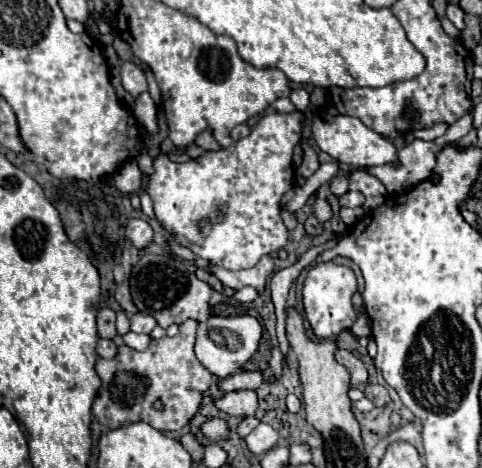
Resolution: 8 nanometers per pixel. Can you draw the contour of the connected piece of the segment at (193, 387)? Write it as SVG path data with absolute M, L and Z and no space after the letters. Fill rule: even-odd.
M188 319L180 325L176 337L152 339L146 351L134 351L128 345L122 345L114 359L98 359L96 373L102 385L92 403L94 417L110 429L136 421L146 421L164 433L186 427L196 415L204 391L208 391L212 381L212 373L196 359L194 353L196 329L198 321Z

